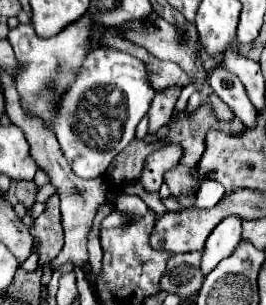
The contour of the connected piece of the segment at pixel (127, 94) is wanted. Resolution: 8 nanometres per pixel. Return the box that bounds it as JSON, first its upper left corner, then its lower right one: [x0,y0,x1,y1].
[51,47,155,179]

